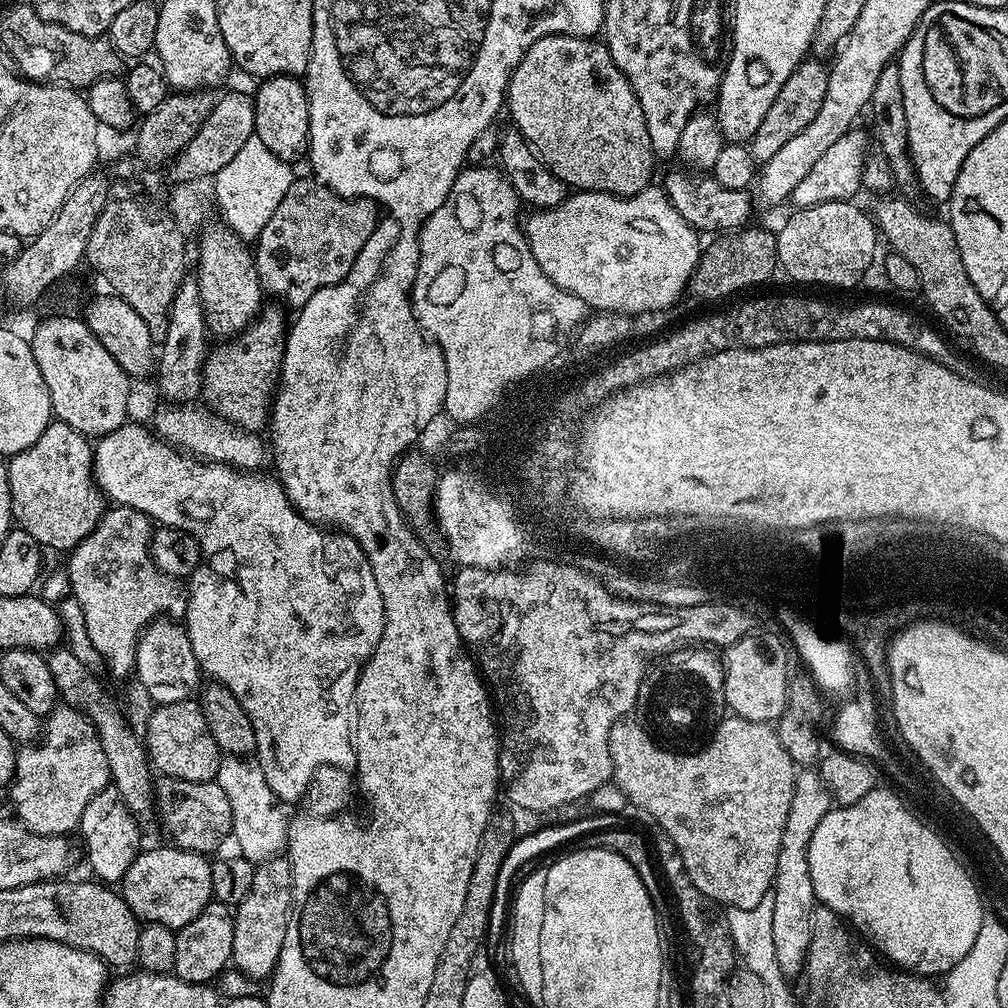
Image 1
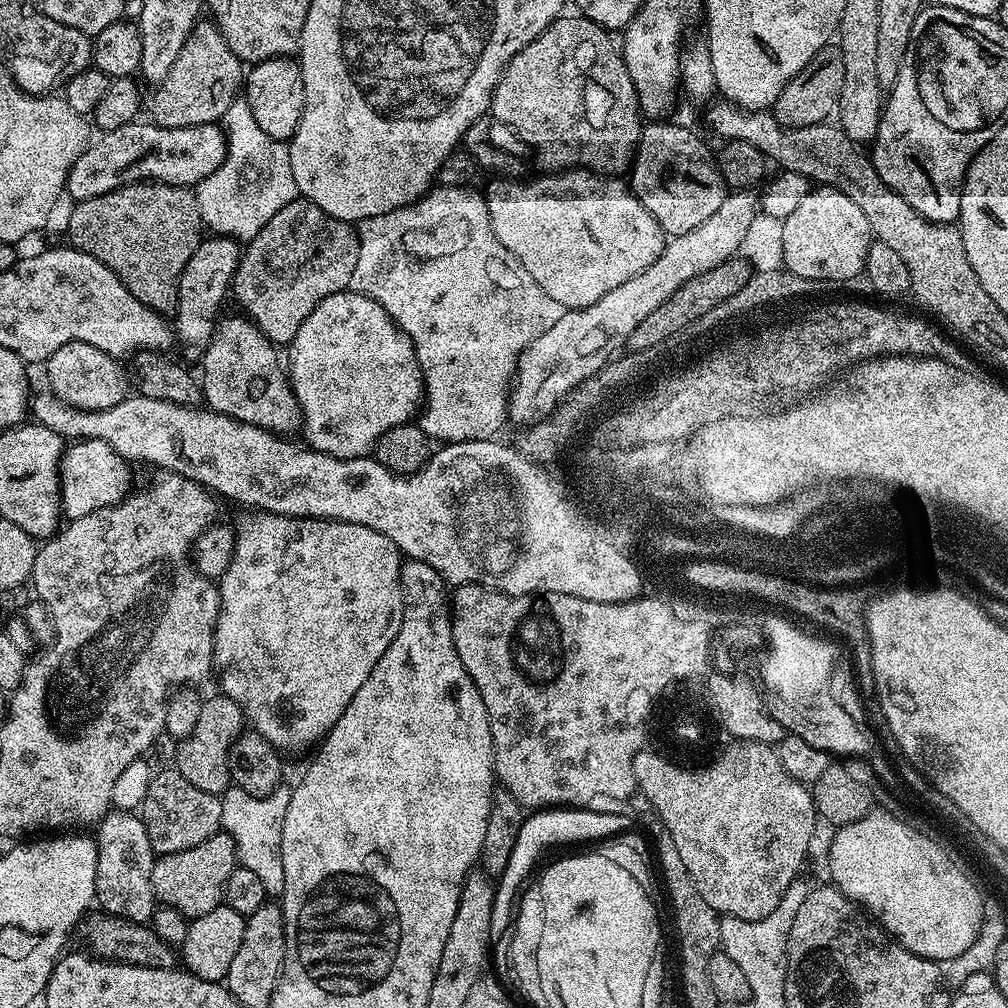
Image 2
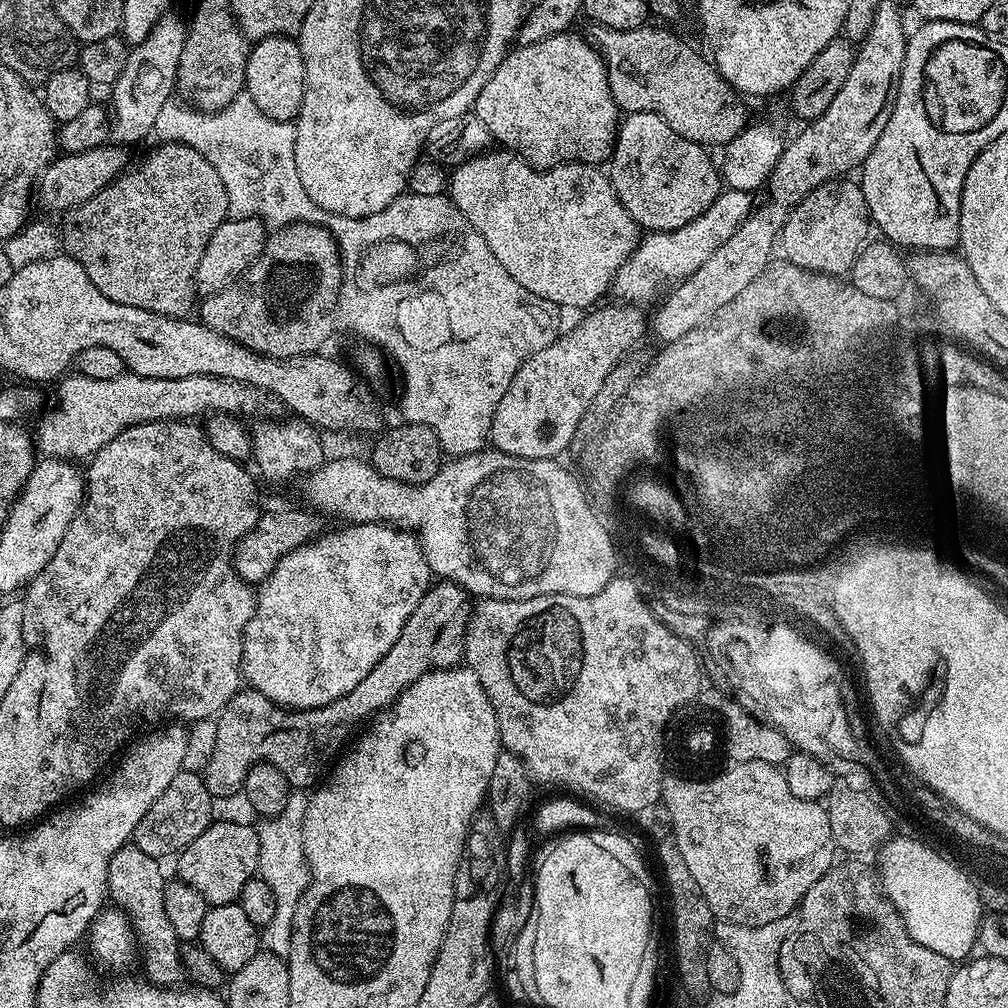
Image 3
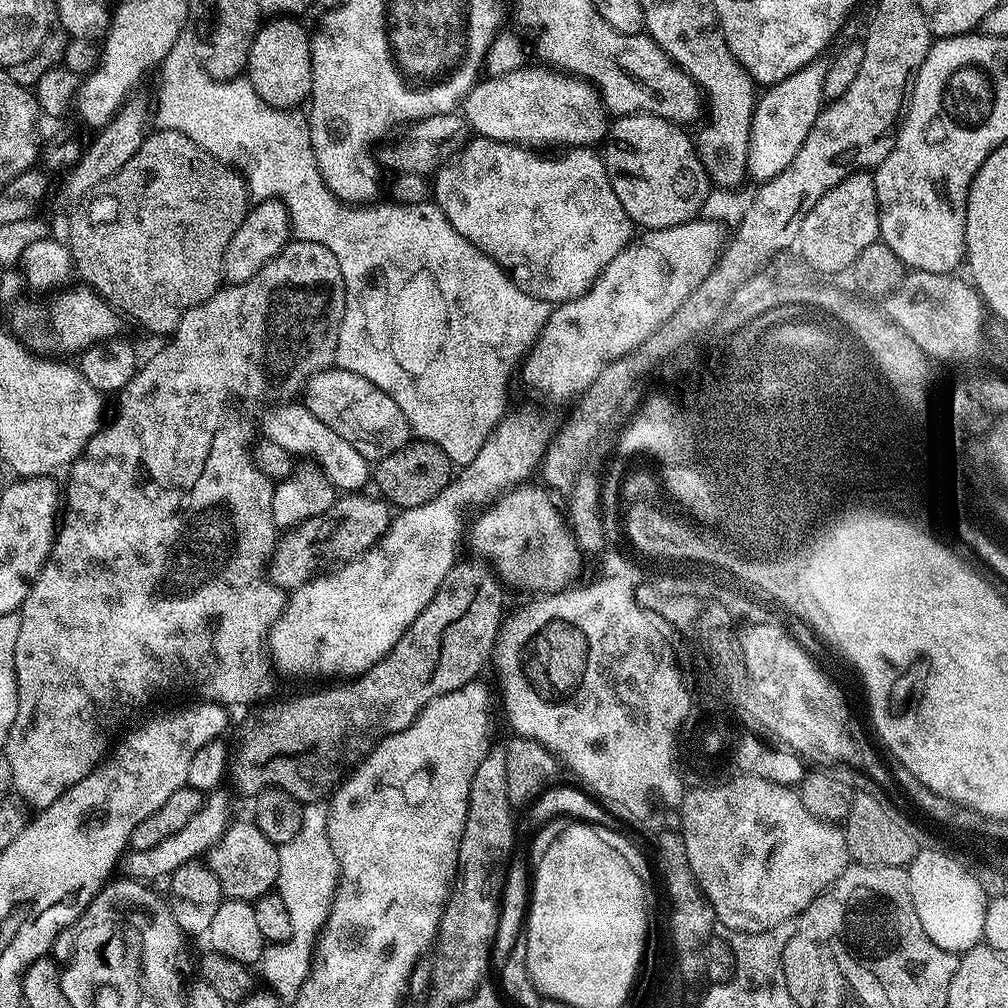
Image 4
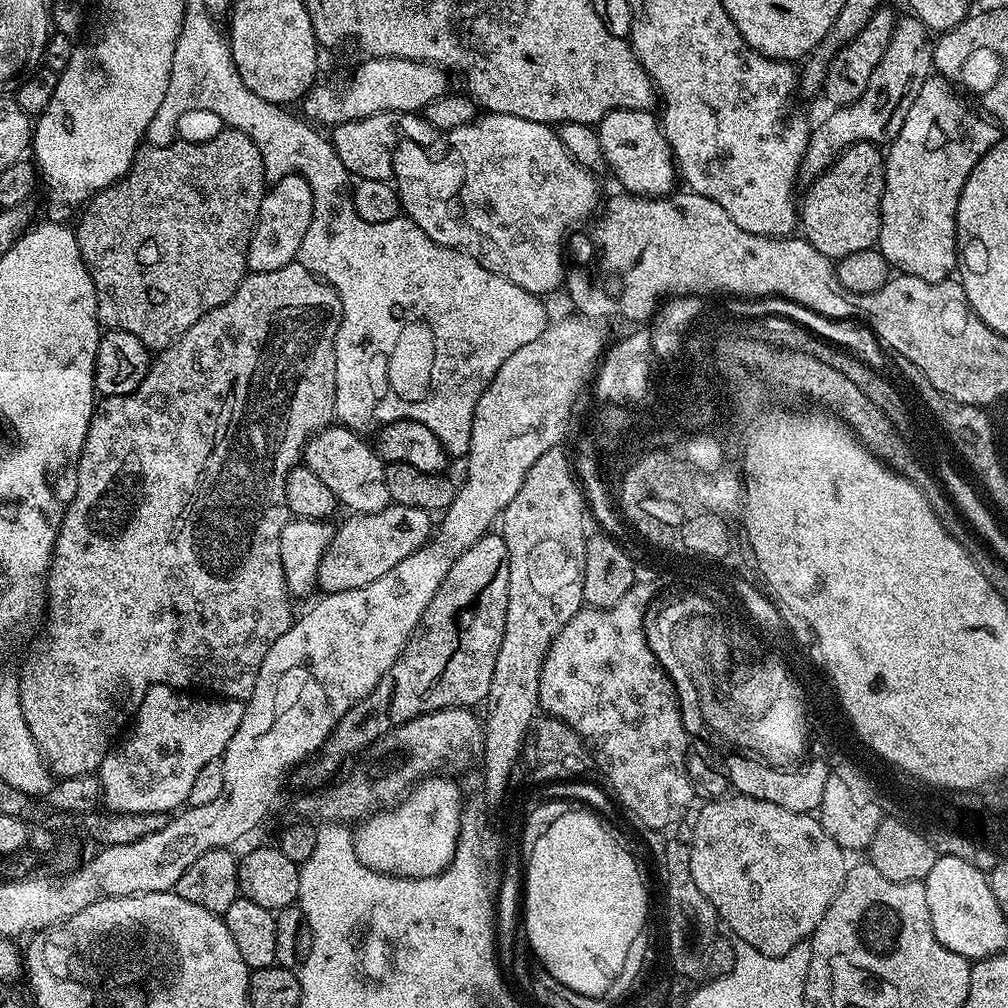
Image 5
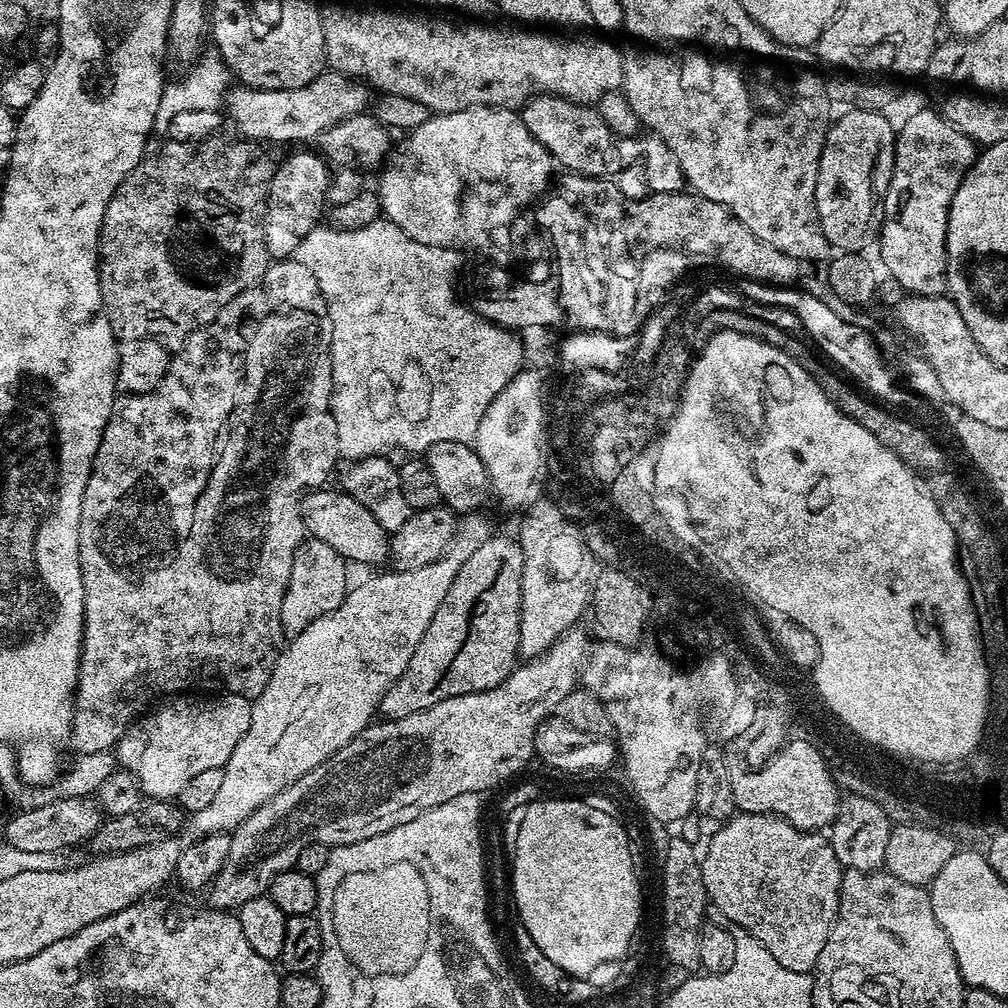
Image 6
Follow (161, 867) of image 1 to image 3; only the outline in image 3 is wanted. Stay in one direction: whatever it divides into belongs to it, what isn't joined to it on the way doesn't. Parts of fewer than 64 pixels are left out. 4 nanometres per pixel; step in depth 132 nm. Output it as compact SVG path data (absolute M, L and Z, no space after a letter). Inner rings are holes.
M217 819L190 842L175 857L175 875L206 898L209 906L235 904L242 894L242 886L257 875L260 867L260 833L248 824L236 820Z

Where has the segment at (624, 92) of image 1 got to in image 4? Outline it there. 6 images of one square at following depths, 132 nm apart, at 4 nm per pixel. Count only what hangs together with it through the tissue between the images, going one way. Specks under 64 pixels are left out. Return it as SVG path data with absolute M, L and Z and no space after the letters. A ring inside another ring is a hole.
M521 66L500 77L488 76L473 84L472 89L462 100L462 108L464 106L462 116L467 127L471 131L473 128L476 131L473 133L477 137L486 140L504 140L508 144L523 144L525 146L564 144L563 146L568 148L599 145L606 135L606 119L604 120L606 110L599 99L583 83L577 82L571 77L551 74L546 70L538 72L534 68L530 70L527 68Z

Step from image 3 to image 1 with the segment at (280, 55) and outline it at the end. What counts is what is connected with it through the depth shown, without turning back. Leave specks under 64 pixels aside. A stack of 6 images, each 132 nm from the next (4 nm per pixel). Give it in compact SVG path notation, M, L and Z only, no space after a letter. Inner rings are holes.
M269 76L261 79L254 91L254 135L278 158L303 161L308 154L310 106L307 87L294 76Z

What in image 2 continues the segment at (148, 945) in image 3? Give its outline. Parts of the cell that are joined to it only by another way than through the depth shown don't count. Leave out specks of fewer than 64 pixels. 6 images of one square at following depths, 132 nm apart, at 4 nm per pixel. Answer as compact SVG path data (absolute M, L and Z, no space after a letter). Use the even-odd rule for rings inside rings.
M112 810L100 821L94 832L98 850L96 899L109 916L121 916L135 924L148 924L158 907L152 875L158 856L152 851L149 835L141 817L132 810Z

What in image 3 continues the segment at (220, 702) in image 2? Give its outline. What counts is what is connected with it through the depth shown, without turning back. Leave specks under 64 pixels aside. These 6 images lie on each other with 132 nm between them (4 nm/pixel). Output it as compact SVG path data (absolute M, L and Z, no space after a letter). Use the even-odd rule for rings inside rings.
M433 583L422 598L422 602L418 602L414 614L410 614L406 626L402 626L402 634L398 642L394 642L394 646L386 650L386 658L382 658L382 662L378 662L378 666L374 666L374 670L370 670L370 674L366 674L366 678L362 678L362 682L358 682L358 686L354 686L350 694L342 694L342 698L326 706L318 706L310 710L279 708L270 698L266 698L266 694L262 694L254 687L248 686L236 692L234 698L226 702L219 716L215 717L218 726L218 742L214 742L214 754L210 756L210 762L204 767L202 773L209 794L213 798L232 796L235 792L237 795L244 787L249 770L256 764L274 766L284 775L286 782L293 789L308 790L319 785L322 777L333 767L334 761L353 739L352 731L355 730L356 724L363 725L383 712L385 708L391 708L396 699L424 673L434 672L438 668L455 668L463 661L464 635L468 629L468 618L473 610L473 605L468 604L468 600L470 601L469 593L456 584Z

